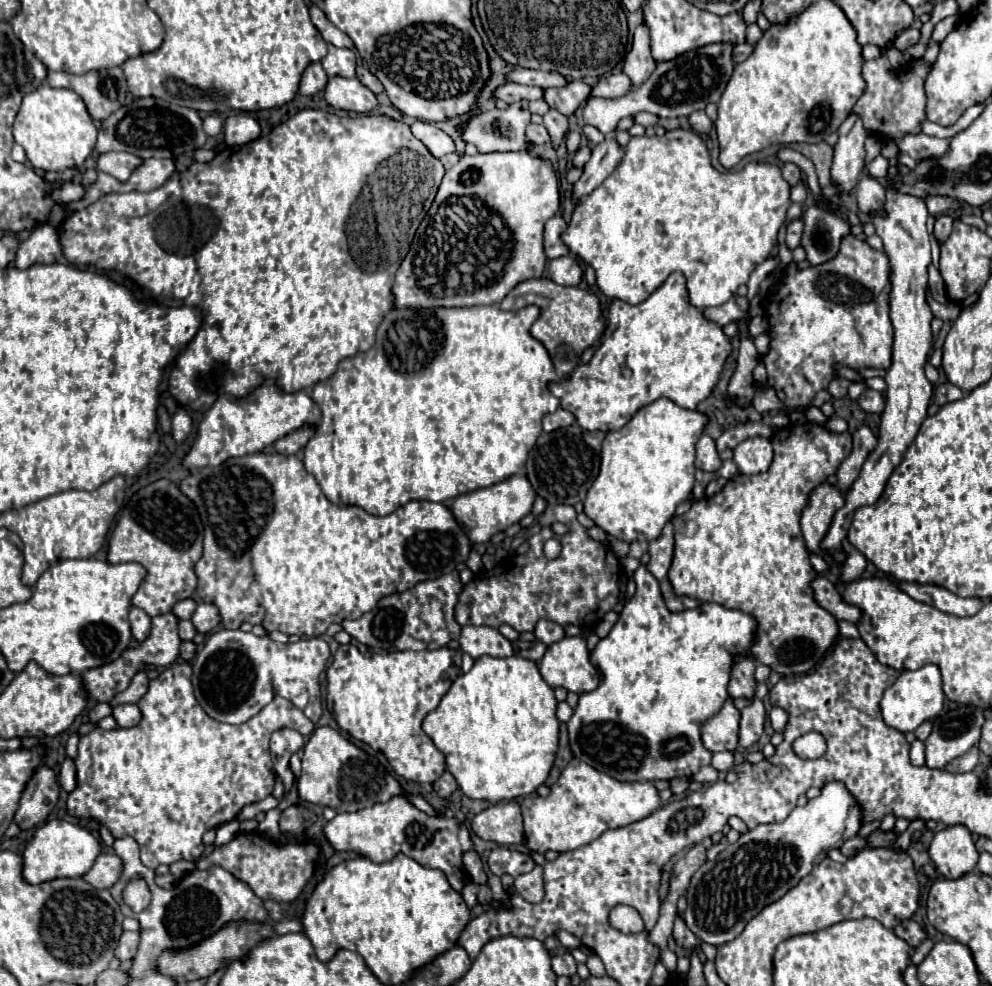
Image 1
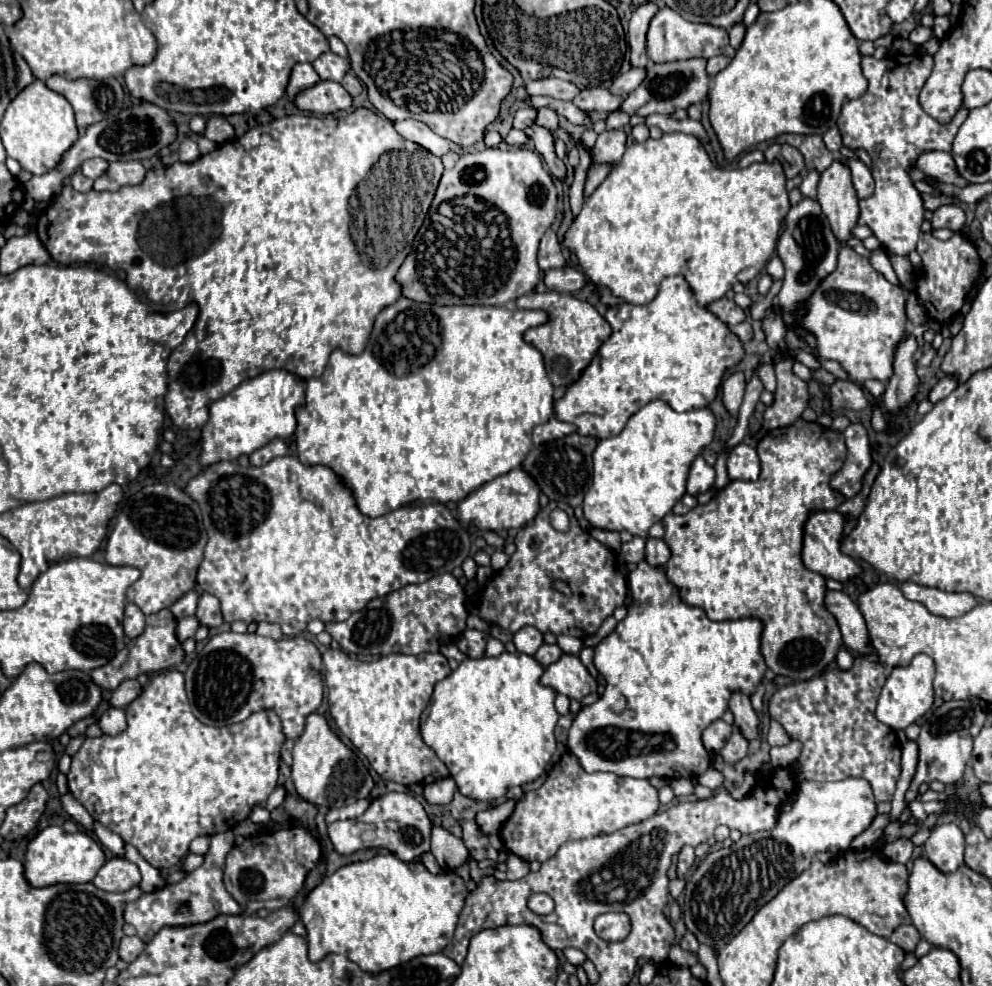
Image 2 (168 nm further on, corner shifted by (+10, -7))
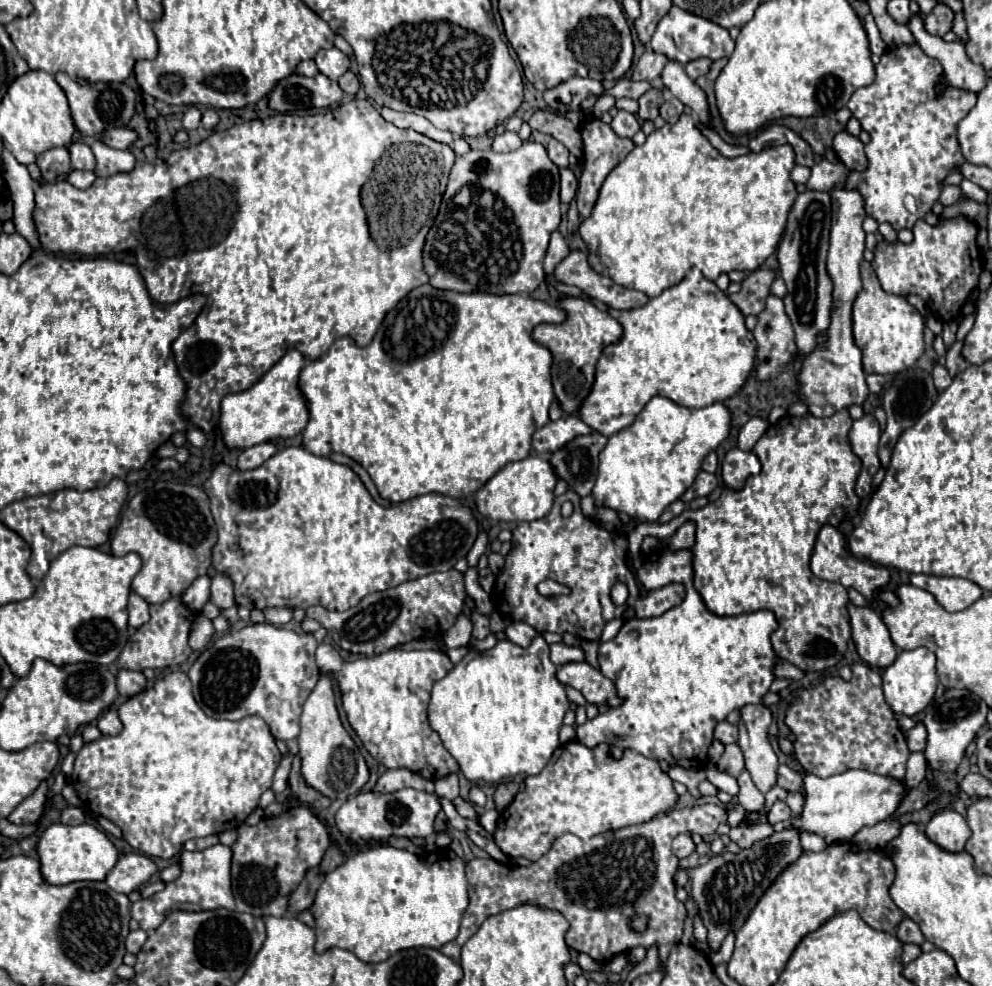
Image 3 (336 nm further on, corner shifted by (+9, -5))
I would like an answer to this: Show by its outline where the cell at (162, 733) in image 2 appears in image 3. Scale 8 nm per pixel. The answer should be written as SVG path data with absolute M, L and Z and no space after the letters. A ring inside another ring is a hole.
M171 671L167 673L163 679L155 681L153 687L141 691L139 695L133 695L129 697L119 709L117 709L119 717L121 717L121 723L123 723L123 731L115 737L101 737L97 741L91 741L91 743L85 743L83 749L77 753L75 757L75 769L73 769L73 775L71 775L71 785L73 789L77 791L79 799L97 815L103 815L105 819L113 821L121 831L123 831L123 839L137 851L149 855L149 857L159 857L159 859L171 859L175 857L181 849L183 849L183 843L187 839L193 839L193 837L207 837L207 835L217 835L221 831L227 831L227 829L237 829L239 825L245 823L245 819L251 815L251 811L259 805L259 799L263 795L263 791L271 789L271 779L273 779L273 773L281 761L281 753L275 745L275 739L267 727L267 723L261 719L261 717L243 717L239 721L225 721L225 719L213 719L213 717L207 717L205 711L197 705L193 693L191 693L191 681L189 677L183 673L183 671Z

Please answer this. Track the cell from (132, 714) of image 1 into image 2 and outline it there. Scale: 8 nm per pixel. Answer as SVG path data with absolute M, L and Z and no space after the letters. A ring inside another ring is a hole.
M106 709L100 719L98 719L98 725L100 729L106 733L106 735L118 735L126 729L126 715L124 715L124 709Z

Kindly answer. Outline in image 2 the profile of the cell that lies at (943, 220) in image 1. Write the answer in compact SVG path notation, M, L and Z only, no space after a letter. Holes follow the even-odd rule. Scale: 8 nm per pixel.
M944 205L934 211L932 215L932 229L942 229L948 227L952 231L960 231L966 223L964 211L958 205Z

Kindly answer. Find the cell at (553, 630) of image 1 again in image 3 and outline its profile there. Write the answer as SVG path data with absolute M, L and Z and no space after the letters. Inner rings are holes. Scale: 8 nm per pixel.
M515 621L511 625L507 625L505 629L505 635L509 641L513 641L515 645L521 645L521 647L527 647L531 643L531 639L537 635L537 631L527 625L527 623L521 623L521 621Z

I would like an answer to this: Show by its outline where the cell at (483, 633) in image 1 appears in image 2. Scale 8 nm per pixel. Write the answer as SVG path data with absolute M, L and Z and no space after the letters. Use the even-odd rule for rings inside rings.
M466 629L458 639L456 639L458 649L470 657L470 659L480 659L484 657L486 651L486 635L482 631L474 631L474 629Z

